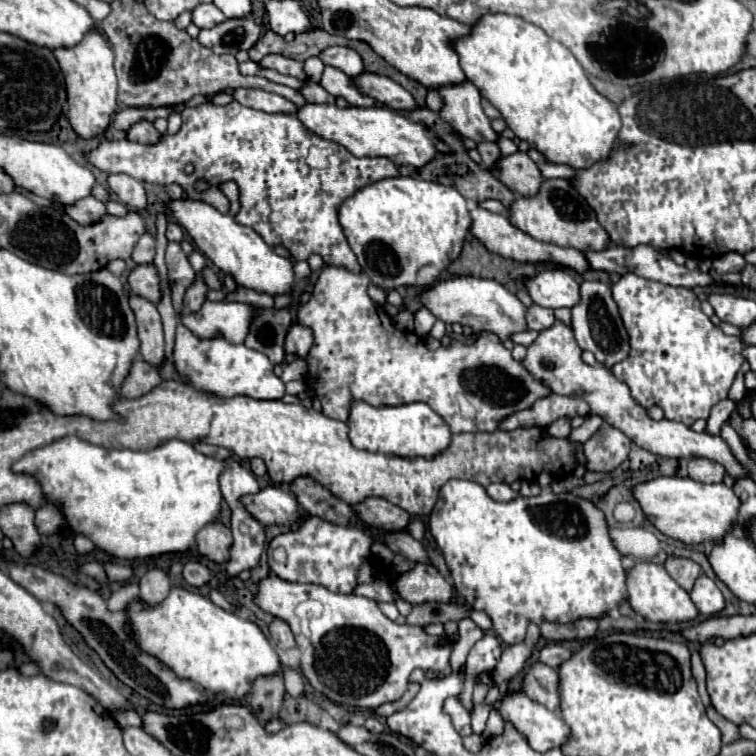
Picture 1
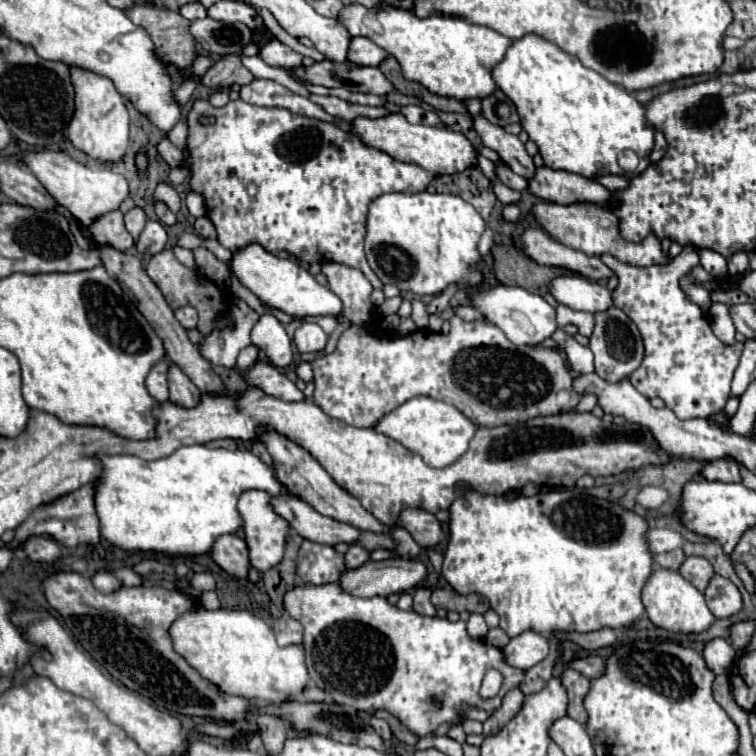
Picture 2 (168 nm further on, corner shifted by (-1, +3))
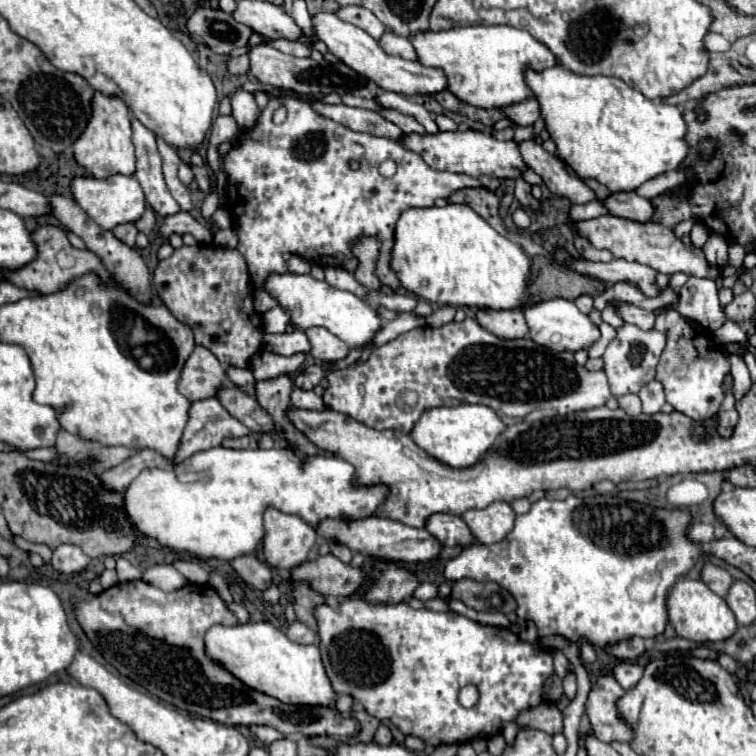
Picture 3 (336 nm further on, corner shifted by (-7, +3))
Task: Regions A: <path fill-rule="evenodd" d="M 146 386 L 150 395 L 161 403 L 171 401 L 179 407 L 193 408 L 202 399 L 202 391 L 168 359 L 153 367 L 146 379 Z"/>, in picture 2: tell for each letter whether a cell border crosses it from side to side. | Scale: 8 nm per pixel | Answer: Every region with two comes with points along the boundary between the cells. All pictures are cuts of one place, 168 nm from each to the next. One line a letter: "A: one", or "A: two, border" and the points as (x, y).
A: two, border (171, 363), (167, 371), (169, 400)

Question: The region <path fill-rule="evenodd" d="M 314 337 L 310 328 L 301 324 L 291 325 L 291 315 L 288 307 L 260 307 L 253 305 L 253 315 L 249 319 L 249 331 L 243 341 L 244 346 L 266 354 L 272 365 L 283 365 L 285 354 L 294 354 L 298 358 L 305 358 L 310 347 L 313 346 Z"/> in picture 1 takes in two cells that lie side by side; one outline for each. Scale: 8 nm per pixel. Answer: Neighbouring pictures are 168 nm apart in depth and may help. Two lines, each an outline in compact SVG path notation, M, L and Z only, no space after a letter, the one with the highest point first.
M253 305L249 331L243 344L247 348L266 354L272 365L283 365L285 336L290 328L291 315L288 307Z
M301 324L291 325L285 336L285 354L294 354L298 358L305 358L310 347L313 346L314 337L310 328L305 328Z

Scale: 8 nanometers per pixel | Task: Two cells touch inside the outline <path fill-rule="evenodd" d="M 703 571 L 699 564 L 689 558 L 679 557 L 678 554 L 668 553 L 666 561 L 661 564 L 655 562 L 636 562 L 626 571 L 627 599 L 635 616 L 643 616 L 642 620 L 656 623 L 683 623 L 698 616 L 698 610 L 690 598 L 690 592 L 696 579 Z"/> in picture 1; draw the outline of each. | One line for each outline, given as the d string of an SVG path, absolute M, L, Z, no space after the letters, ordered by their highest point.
M668 553L666 561L663 562L663 567L666 569L667 574L669 574L683 590L689 593L696 579L703 573L699 564L689 560L689 558L679 557L676 553L674 553L674 556Z
M636 562L632 568L626 571L627 599L635 616L643 616L642 620L656 623L683 623L691 621L698 616L698 610L690 598L690 593L683 590L667 574L663 565L655 562Z

